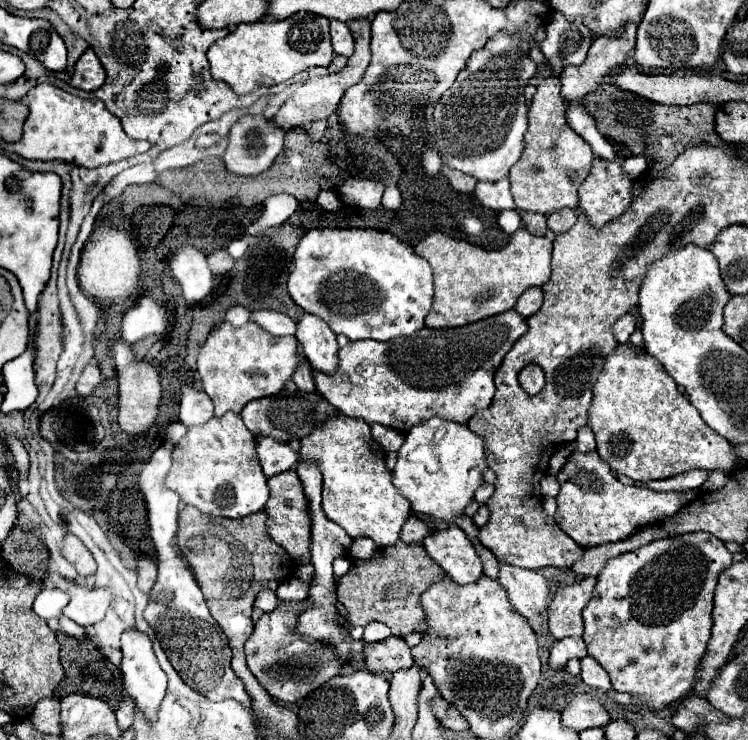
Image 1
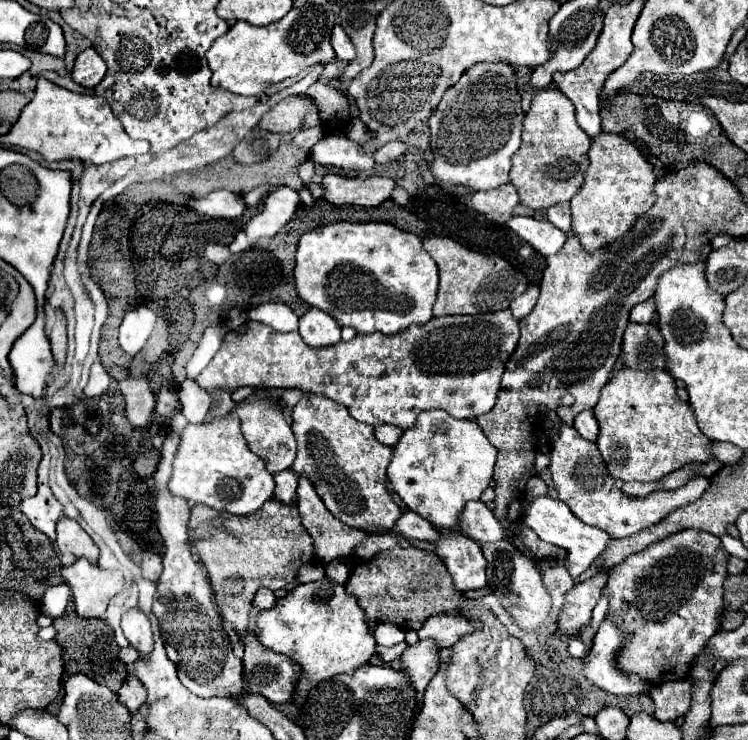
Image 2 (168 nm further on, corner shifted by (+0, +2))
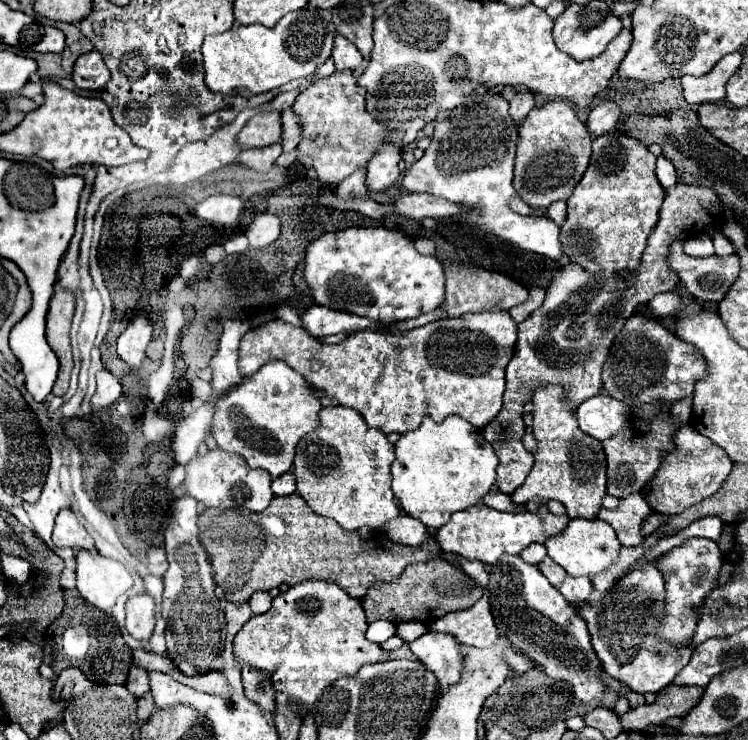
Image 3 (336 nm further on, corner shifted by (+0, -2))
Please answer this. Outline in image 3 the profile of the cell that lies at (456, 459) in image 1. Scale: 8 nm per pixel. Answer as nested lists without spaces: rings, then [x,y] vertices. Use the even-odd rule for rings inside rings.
[[[446,416],[442,422],[424,418],[418,430],[400,436],[392,464],[392,490],[408,516],[422,520],[430,530],[438,530],[454,512],[478,504],[490,492],[498,456],[482,436],[480,428],[460,416]]]

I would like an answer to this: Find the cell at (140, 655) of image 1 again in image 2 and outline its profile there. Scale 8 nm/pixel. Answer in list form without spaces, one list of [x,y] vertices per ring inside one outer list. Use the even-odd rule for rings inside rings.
[[[138,606],[130,608],[128,612],[124,612],[124,616],[122,616],[122,630],[124,630],[124,636],[140,652],[142,658],[146,658],[148,652],[152,652],[150,620]]]

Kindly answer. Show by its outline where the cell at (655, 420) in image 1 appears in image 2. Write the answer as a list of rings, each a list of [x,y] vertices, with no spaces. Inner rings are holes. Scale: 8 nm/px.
[[[614,370],[610,382],[600,392],[594,412],[600,422],[596,444],[614,480],[660,480],[686,464],[710,460],[710,440],[700,434],[688,402],[676,396],[674,378],[668,372]]]

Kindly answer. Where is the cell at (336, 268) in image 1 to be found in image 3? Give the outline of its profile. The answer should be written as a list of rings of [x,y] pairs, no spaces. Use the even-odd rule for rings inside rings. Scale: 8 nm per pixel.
[[[346,228],[312,240],[304,258],[304,280],[316,304],[370,318],[384,326],[418,318],[436,310],[444,300],[444,270],[440,260],[424,256],[398,230]]]

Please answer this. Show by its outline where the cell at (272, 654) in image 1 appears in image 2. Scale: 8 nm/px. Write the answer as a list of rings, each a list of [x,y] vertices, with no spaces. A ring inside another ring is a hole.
[[[254,634],[246,642],[242,668],[246,690],[264,696],[272,704],[288,702],[294,694],[296,678],[300,678],[296,662],[284,658],[284,654],[264,650]]]

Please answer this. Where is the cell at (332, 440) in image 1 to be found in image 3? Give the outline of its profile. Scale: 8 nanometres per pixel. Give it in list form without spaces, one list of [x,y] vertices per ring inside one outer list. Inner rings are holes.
[[[326,406],[320,410],[318,418],[320,426],[316,428],[316,432],[310,432],[296,446],[296,492],[316,514],[336,520],[346,530],[358,530],[362,526],[380,528],[394,520],[400,514],[400,508],[394,504],[394,494],[390,488],[390,466],[394,462],[394,446],[386,440],[386,434],[368,428],[364,418],[356,410],[344,406]]]

